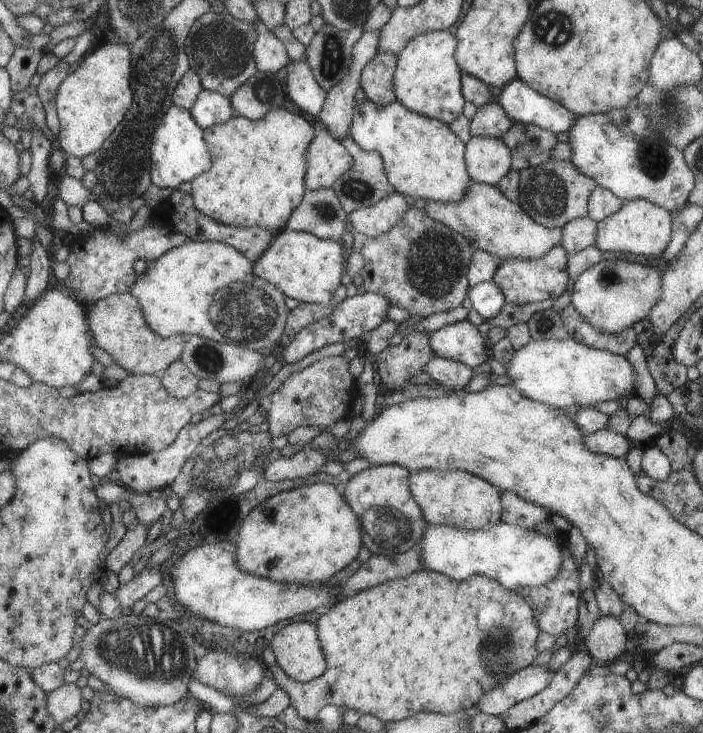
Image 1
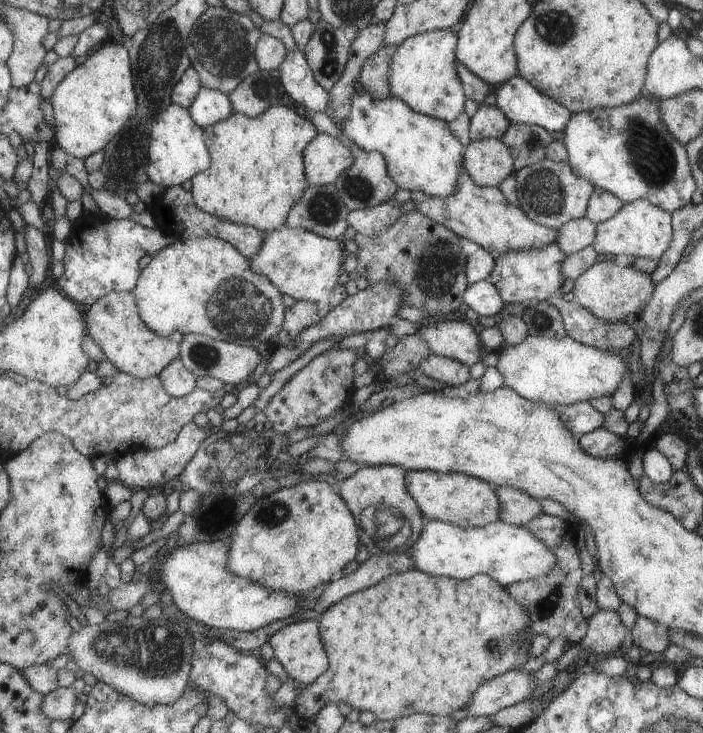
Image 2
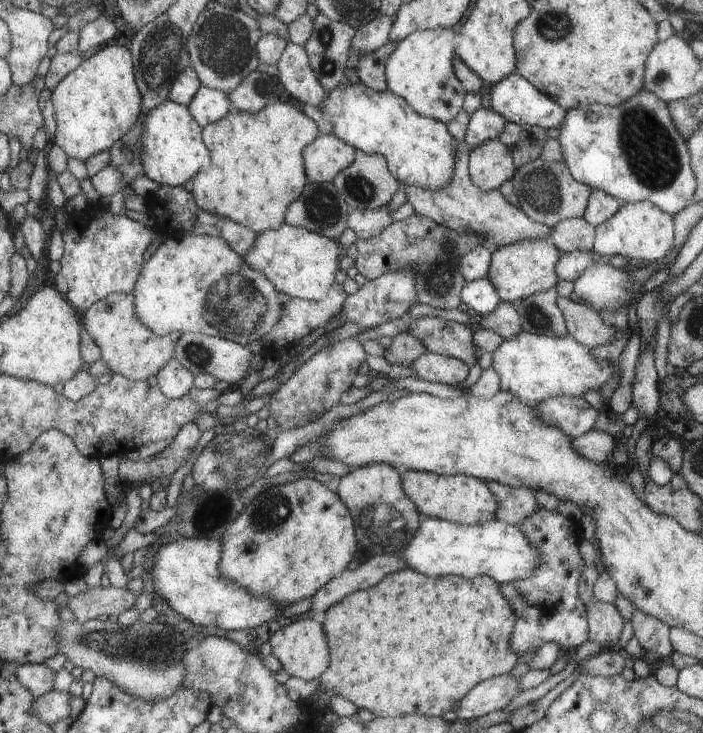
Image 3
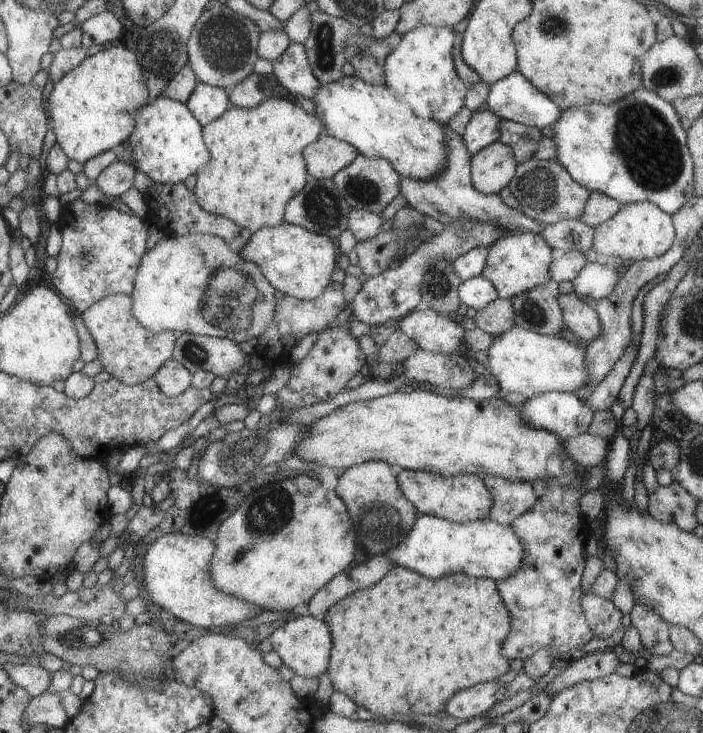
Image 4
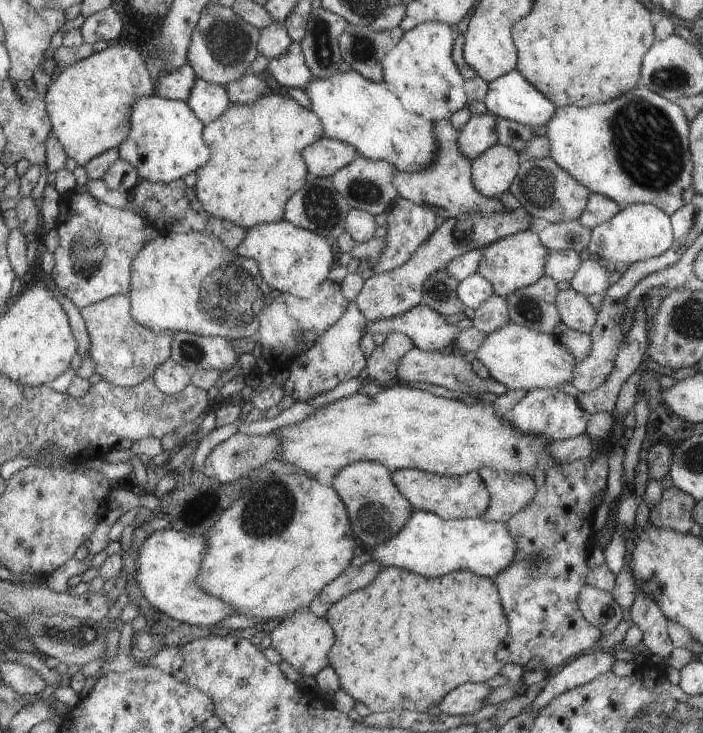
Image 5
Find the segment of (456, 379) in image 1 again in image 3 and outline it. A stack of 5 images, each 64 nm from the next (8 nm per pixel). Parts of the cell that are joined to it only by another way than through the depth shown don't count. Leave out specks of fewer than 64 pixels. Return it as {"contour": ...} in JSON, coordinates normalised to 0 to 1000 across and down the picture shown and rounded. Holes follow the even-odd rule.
{"contour":[[[606,479],[580,499],[592,516],[650,528],[664,516],[664,495],[651,488]]]}

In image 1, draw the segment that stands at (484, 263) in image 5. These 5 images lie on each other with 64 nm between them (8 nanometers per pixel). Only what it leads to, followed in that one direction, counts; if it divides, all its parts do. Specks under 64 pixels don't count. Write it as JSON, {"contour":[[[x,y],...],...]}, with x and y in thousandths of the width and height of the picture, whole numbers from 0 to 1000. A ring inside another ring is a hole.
{"contour":[[[795,333],[789,334],[781,345],[770,352],[755,355],[754,352],[717,352],[710,359],[707,371],[698,379],[698,385],[710,392],[714,401],[718,404],[720,412],[741,417],[750,412],[767,412],[767,409],[777,409],[778,407],[791,409],[805,398],[809,374],[807,370],[807,356],[809,347]]]}

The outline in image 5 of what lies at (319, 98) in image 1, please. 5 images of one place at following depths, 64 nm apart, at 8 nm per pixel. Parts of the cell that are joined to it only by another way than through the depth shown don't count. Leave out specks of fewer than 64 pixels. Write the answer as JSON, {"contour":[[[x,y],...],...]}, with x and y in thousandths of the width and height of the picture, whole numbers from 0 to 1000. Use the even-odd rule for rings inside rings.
{"contour":[[[414,57],[405,72],[381,82],[378,94],[400,119],[422,120],[430,126],[434,126],[434,117],[447,108],[434,87],[424,57]]]}

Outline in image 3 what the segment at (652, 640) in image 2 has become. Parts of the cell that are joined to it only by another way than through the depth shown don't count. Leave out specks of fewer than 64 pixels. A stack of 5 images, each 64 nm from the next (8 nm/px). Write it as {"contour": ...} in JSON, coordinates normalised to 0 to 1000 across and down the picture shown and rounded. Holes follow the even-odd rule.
{"contour":[[[906,831],[900,834],[900,840],[895,847],[900,869],[905,870],[915,889],[925,887],[943,896],[956,892],[957,887],[950,869],[953,854]]]}

